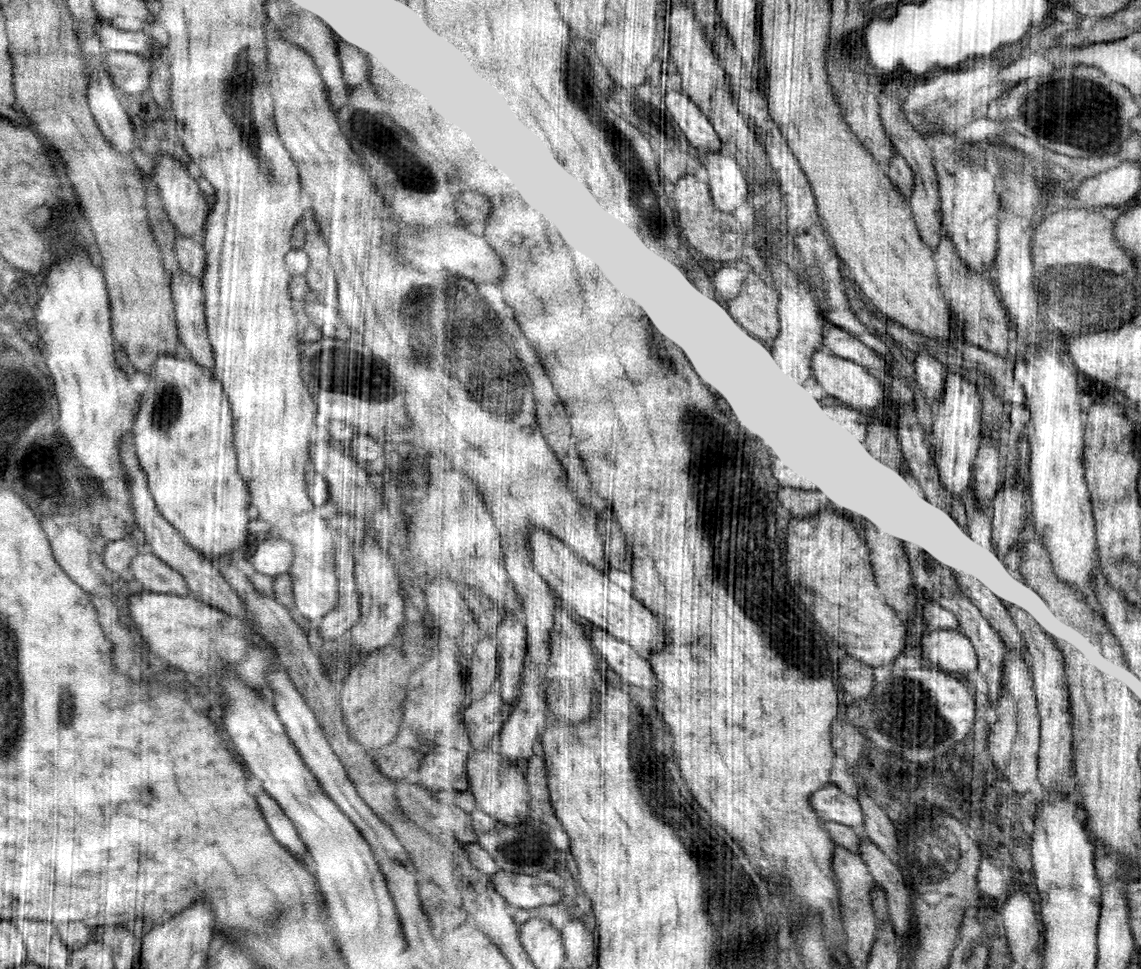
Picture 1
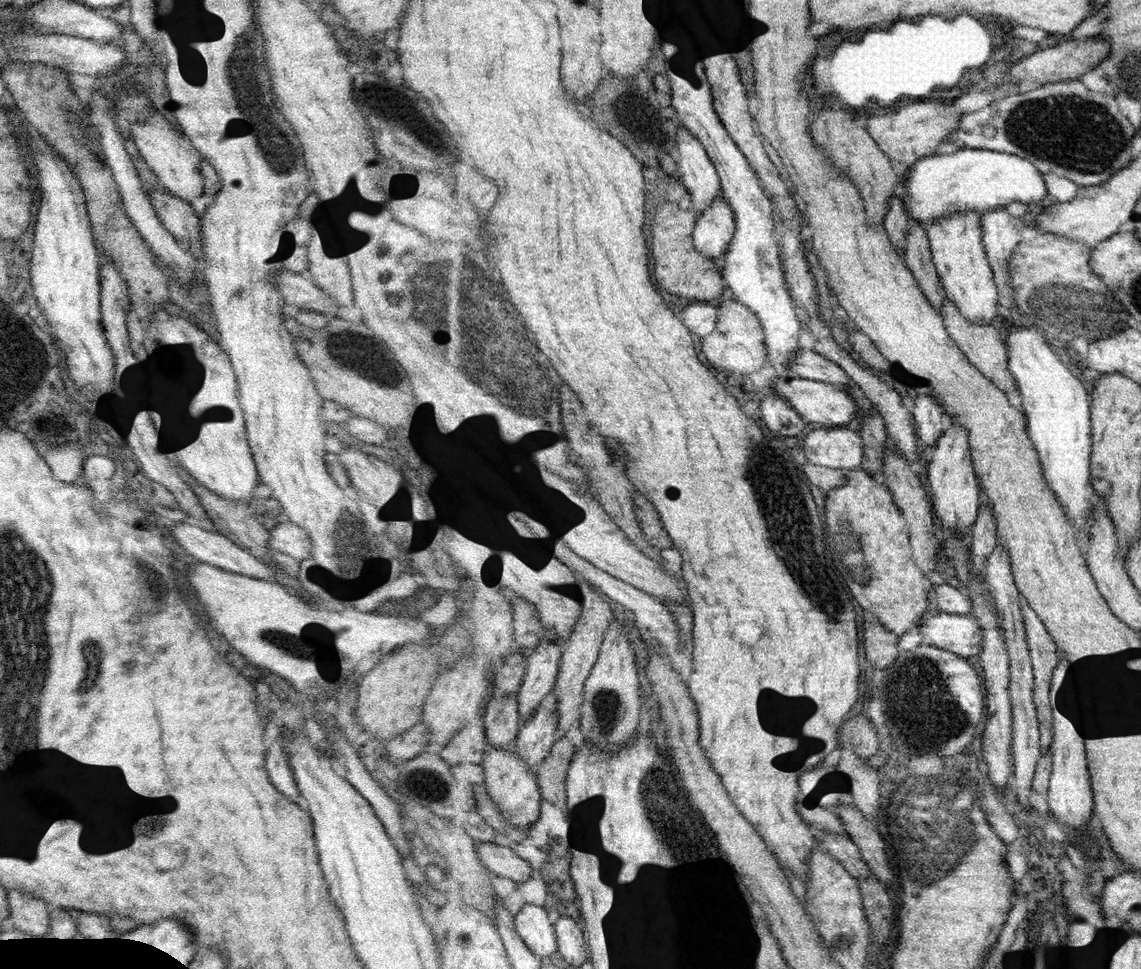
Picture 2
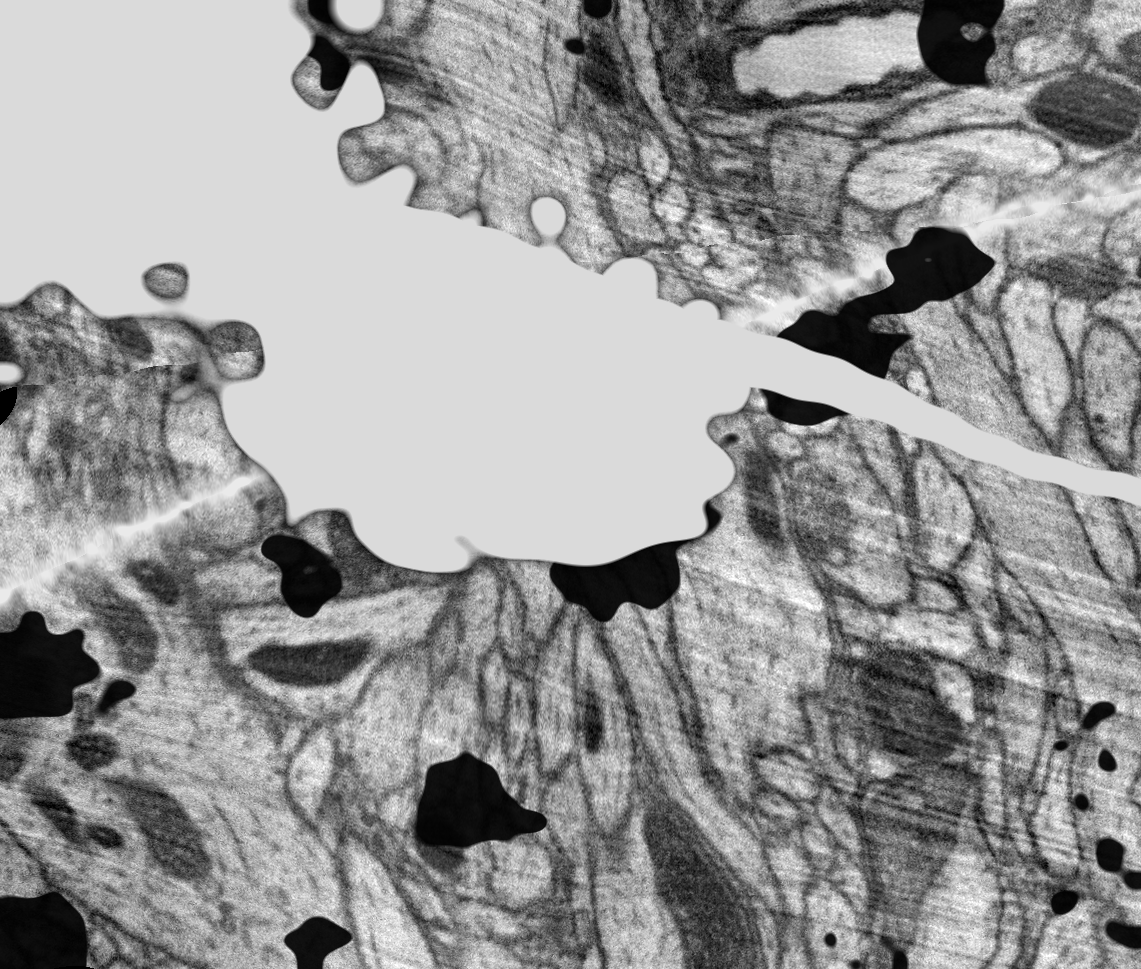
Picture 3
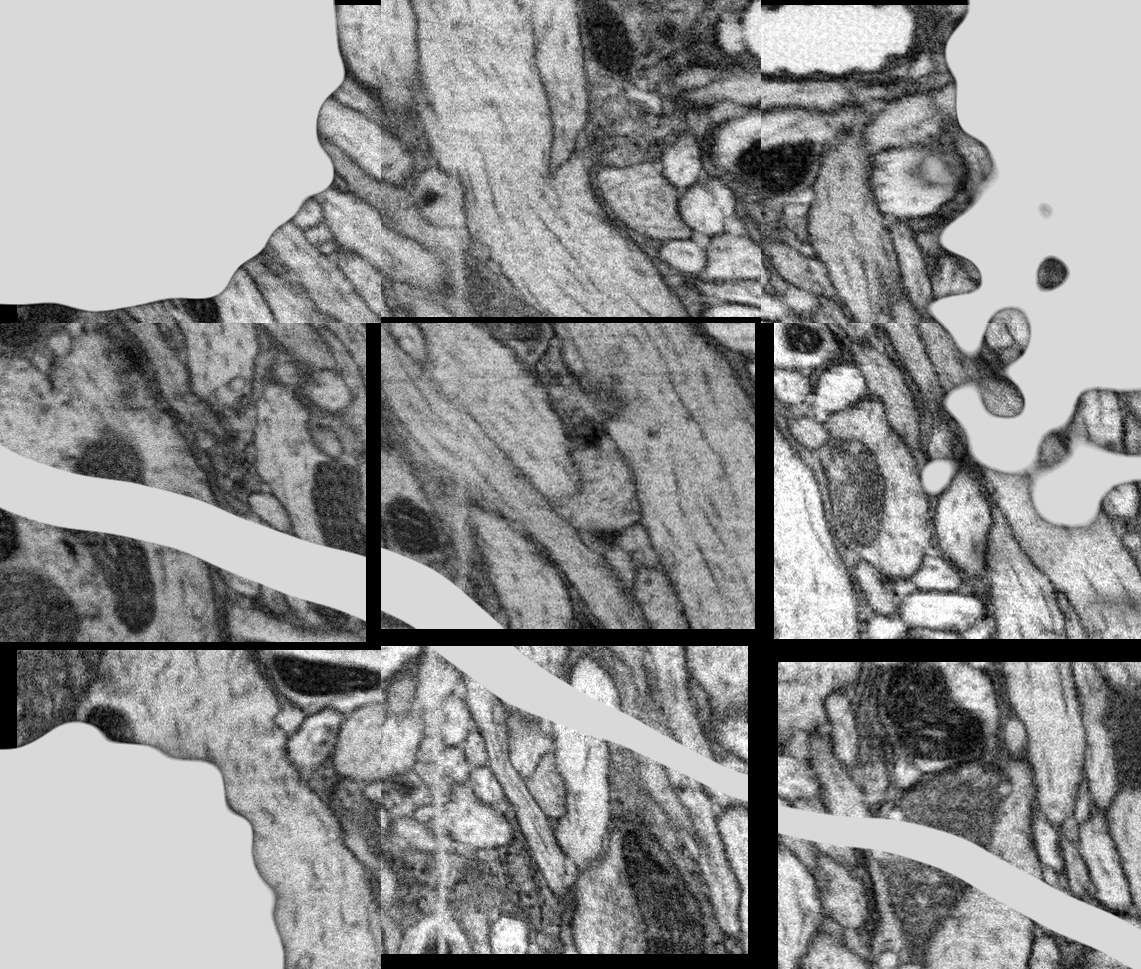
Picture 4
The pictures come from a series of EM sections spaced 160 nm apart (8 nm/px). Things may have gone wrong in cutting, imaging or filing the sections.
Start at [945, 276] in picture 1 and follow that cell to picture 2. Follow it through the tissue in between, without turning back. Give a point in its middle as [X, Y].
[983, 343]

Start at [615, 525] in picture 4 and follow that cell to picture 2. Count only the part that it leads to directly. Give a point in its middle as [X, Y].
[651, 521]

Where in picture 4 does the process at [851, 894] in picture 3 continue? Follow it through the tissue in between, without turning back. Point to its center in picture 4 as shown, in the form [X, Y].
[845, 898]

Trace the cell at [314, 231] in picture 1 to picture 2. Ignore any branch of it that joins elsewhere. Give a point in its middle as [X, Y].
[325, 265]

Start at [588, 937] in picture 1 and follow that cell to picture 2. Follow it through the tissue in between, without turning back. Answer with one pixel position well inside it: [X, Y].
[571, 946]

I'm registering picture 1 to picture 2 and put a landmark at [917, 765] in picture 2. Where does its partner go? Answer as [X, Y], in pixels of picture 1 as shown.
[902, 779]

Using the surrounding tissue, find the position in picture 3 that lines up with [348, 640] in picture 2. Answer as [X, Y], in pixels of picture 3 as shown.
[345, 636]

